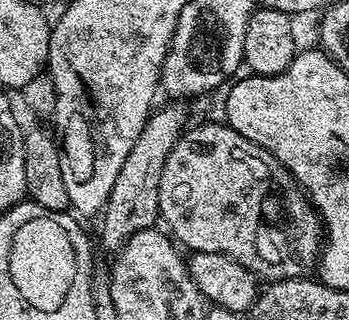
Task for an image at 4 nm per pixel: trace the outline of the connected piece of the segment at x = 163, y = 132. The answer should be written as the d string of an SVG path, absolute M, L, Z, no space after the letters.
M182 101L166 102L168 103L162 108L159 106L151 110L144 129L140 129L140 137L136 137L136 145L132 145L128 157L124 157L124 165L120 165L116 185L112 185L112 193L101 212L102 243L110 253L117 252L119 247L124 246L132 233L140 233L159 222L160 173L164 173L164 161L168 161L168 153L172 153L188 127L187 104Z

